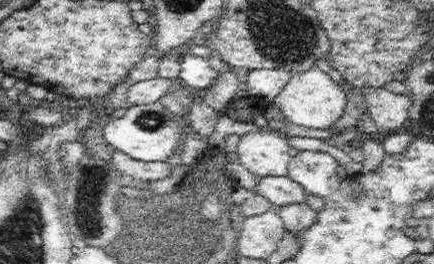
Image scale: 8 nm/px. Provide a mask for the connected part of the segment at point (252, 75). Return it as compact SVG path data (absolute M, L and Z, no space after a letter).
M284 69L251 70L246 76L250 95L260 96L272 103L276 95L289 83L292 73Z

